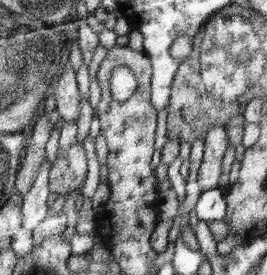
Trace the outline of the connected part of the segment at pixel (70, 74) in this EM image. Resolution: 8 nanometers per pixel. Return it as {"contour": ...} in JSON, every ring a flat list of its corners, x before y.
{"contour":[[68,63,64,64,64,71,63,74,59,77,58,83,55,85,55,100,57,102,57,108,60,117,63,118,63,122,71,122,74,120,74,122,77,122,77,119,79,118,79,102,80,102,80,94,79,89,77,86,77,81,75,79,75,71,73,70,73,67,71,67,71,64]]}

